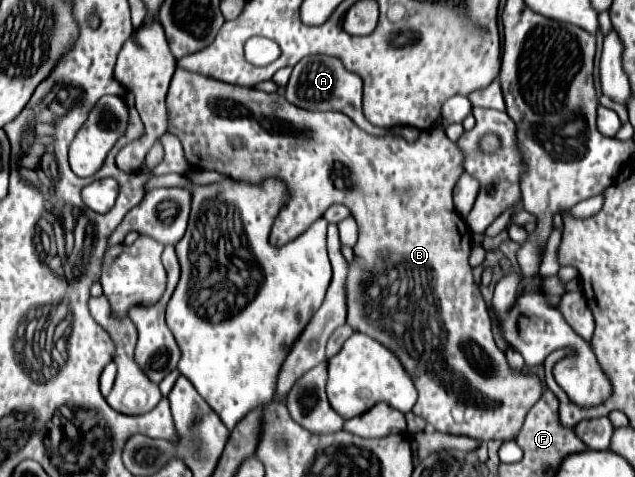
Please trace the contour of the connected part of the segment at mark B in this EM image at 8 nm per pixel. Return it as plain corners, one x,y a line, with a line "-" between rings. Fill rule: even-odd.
177,68
175,74
173,74
173,80
171,80
171,86
169,86
169,92
167,92
167,114
169,114
169,130
167,132
181,140
183,150
185,150
185,160
189,162
191,168
215,170
219,174
227,174
231,178
241,178
241,180
253,182
253,184
261,182
261,180
265,180
269,176
277,176
277,178
287,182
289,190
293,190
291,192
293,198
281,210
281,214
277,216
277,220
273,224
273,230
271,230
271,244
273,246
283,246
289,240
297,238
317,218
323,217
323,212
331,204
339,204
341,202
343,206
347,206
351,216
355,218
355,222
359,226
359,240
357,240
357,246
353,248
355,256
353,256
353,262
349,262
349,274
347,274
347,282
345,282
345,290
347,290
347,324
353,326
355,332
361,332
361,334
367,334
371,338
377,338
385,348
389,348
401,360
403,368
407,370
407,374
411,376
411,380
413,380
413,384
415,384
415,388
419,392
419,398
417,398
417,404
413,406
413,412
417,416
421,416
425,422
433,424
439,432
463,434
463,436
471,436
475,440
485,440
485,442
487,440
507,442
507,440
515,440
517,438
527,412
541,398
543,390
541,390
541,382
539,382
537,374
525,374
525,372
513,370
507,364
505,352
501,352
497,348
495,340
493,340
491,318
489,318
487,306
485,306
485,302
481,298
481,292
479,292
477,284
473,282
473,274
471,274
471,266
469,266
471,230
469,230
469,226
465,226
465,220
455,212
453,200
451,200
453,186
459,180
459,176
465,172
465,168
463,168
465,156
461,154
461,148
445,136
441,126
435,126
431,130
421,132
417,142
405,142
403,138
397,138
397,136
371,136
371,134
363,132
349,116
345,116
341,112
311,112
311,110
303,110
303,108
297,108
291,102
287,102
281,94
265,94
265,92
255,90
255,88
241,88
241,86
225,84
225,82
219,82
219,80
213,80
213,78
207,78
207,76
201,76
201,74
187,72
183,68
-
381,268
383,268
383,274
385,274
383,280
395,280
395,282
385,286
381,290
381,294
377,296
377,300
375,300
375,280
379,280
377,274
381,272
-
457,410
461,412
461,420
455,418

